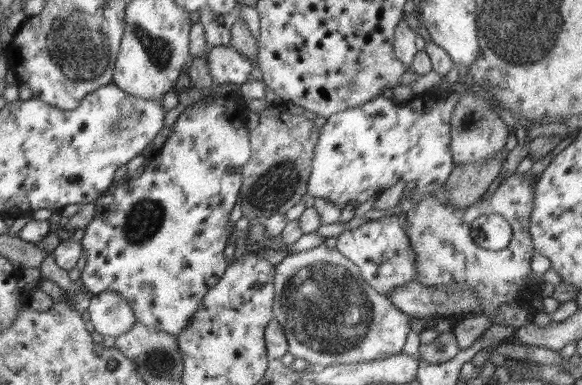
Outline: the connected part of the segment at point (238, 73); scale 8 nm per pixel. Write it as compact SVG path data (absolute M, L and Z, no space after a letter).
M233 47L209 48L206 61L215 84L243 85L248 82L253 70L252 60L237 52Z

